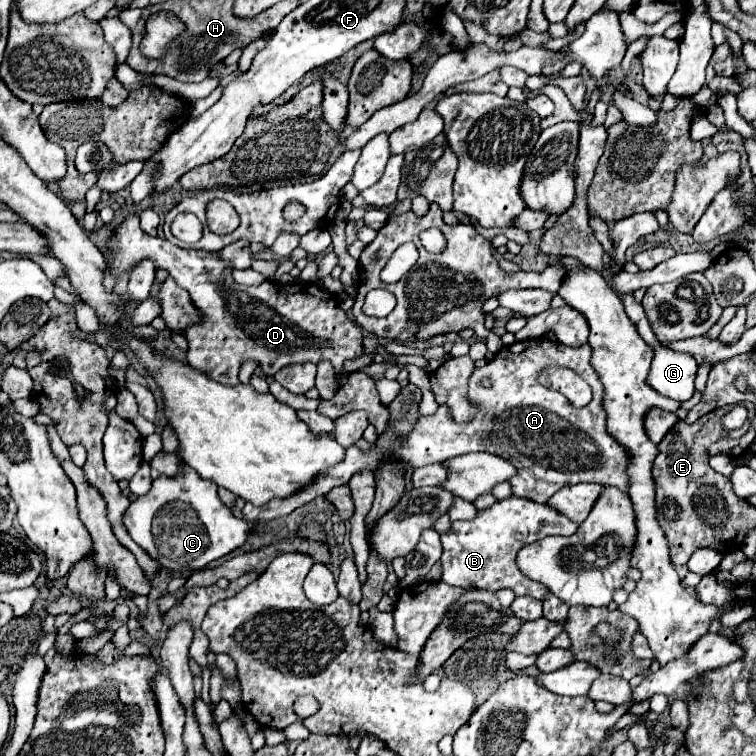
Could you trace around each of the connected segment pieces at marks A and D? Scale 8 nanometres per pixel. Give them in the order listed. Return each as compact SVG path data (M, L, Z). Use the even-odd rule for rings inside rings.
M535 338L535 340L525 340L525 342L515 342L511 346L501 348L495 358L491 362L487 362L487 366L477 368L473 372L473 378L469 380L469 396L475 404L479 404L479 414L469 422L469 424L455 424L451 414L447 414L445 406L439 406L439 410L433 416L421 416L419 422L415 424L415 430L407 436L407 444L403 446L403 450L395 450L395 454L379 454L375 450L375 446L365 454L359 448L351 446L345 454L345 460L335 466L335 470L327 470L327 474L319 476L319 482L315 482L315 486L311 486L311 490L303 490L303 494L295 494L295 498L287 498L287 500L271 500L263 506L253 506L251 502L245 504L243 508L243 518L245 520L273 520L279 516L287 516L291 514L295 508L311 502L315 496L323 496L327 494L331 488L347 484L349 478L355 472L361 470L375 470L379 458L385 456L393 456L397 460L403 462L403 466L425 466L425 464L433 464L433 462L443 462L447 458L459 456L459 454L467 454L467 452L491 452L491 454L501 454L503 458L509 458L519 474L517 478L511 478L511 486L513 486L513 494L521 496L521 498L531 498L535 502L547 502L557 490L561 490L567 484L579 484L579 482L595 482L595 484L603 484L603 486L613 486L621 492L629 492L629 462L631 462L631 454L625 450L625 446L621 446L621 442L615 442L615 438L607 432L607 412L603 408L603 384L599 380L599 374L595 372L595 368L591 366L591 346L589 344L581 344L581 346L565 346L561 342L553 342L547 338ZM549 366L559 366L559 368L569 368L575 374L579 374L593 390L593 400L583 406L583 408L575 408L561 392L551 390L549 386L543 386L539 382L539 376L545 372L545 368ZM489 378L491 386L485 388L481 386L481 380Z
M129 214L117 228L111 238L107 238L107 268L103 272L103 286L105 290L113 290L113 286L119 282L119 278L133 270L143 260L151 260L155 268L163 268L169 272L169 276L191 294L191 300L197 304L201 312L201 324L195 328L189 328L185 338L189 342L187 360L189 364L207 374L211 380L227 386L239 384L239 368L247 360L255 360L265 376L273 378L281 368L313 362L319 364L323 360L329 360L335 368L337 380L341 384L347 384L349 374L343 372L345 360L355 360L363 354L363 344L359 342L359 326L351 328L351 318L347 312L339 308L339 298L335 294L325 292L323 288L315 284L285 284L279 286L277 282L265 280L261 286L241 286L231 282L231 264L219 260L213 252L203 250L183 250L179 246L173 246L161 236L151 236L139 226L139 216Z

